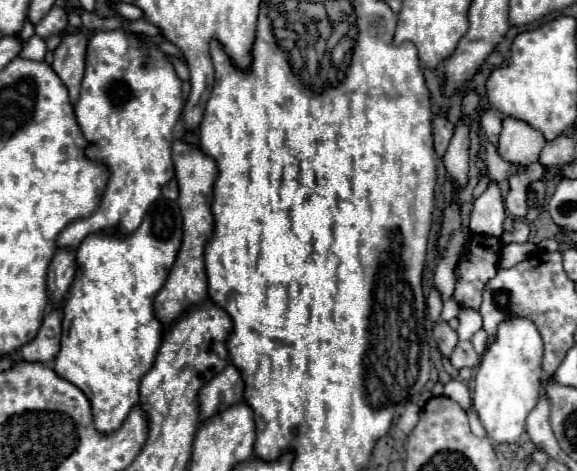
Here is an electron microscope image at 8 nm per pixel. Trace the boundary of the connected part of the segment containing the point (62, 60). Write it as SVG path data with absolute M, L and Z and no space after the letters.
M80 32L66 34L60 42L60 46L54 50L54 62L52 68L62 78L70 92L72 104L76 104L80 94L80 84L84 78L84 64L86 64L86 36Z

